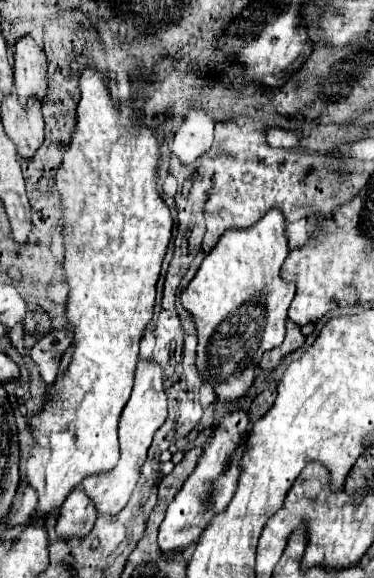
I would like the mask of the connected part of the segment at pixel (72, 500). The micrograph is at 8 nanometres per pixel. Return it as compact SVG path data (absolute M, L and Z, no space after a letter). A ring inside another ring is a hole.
M73 491L61 511L59 511L59 519L57 519L57 535L65 541L79 541L85 535L89 535L89 529L93 527L97 519L97 513L93 509L93 505L89 505L89 499L85 497L83 491Z

